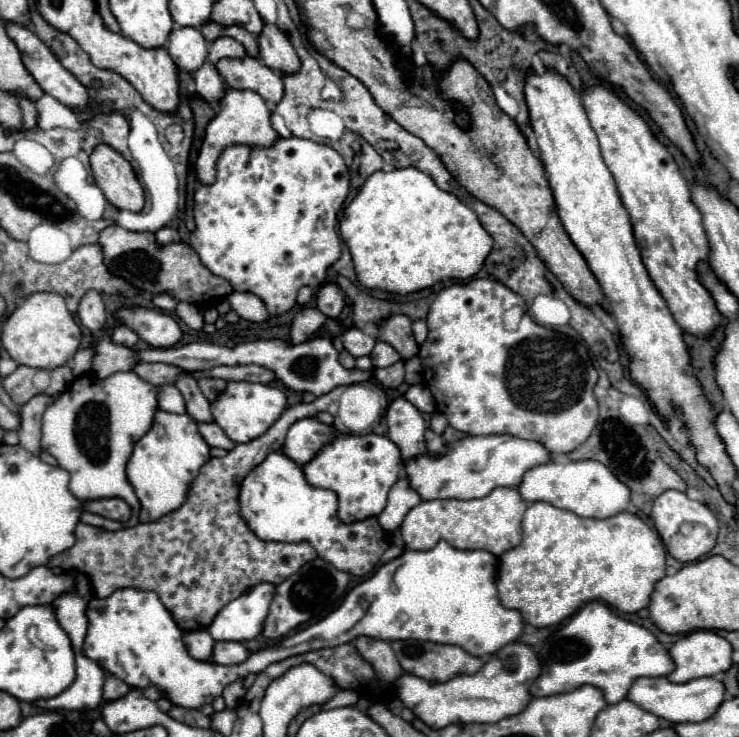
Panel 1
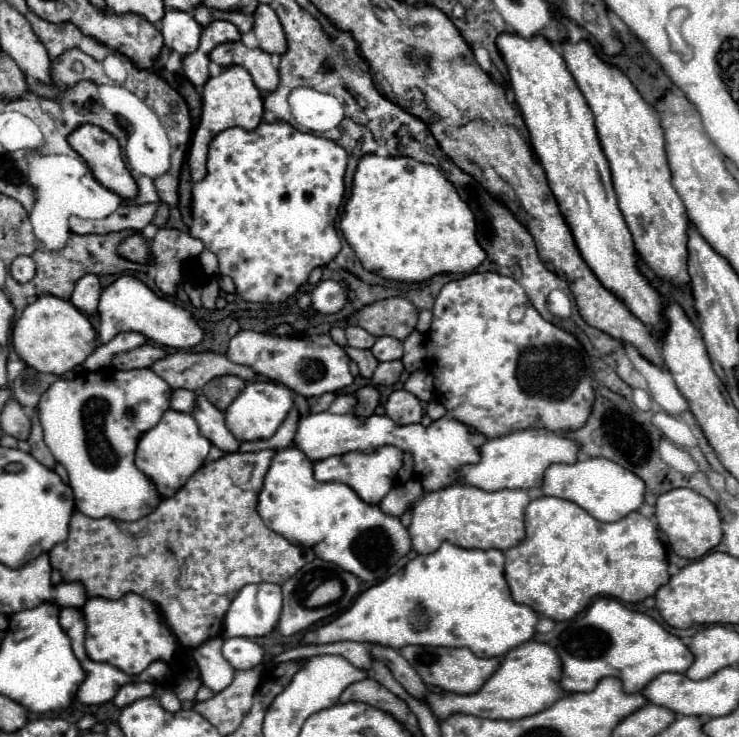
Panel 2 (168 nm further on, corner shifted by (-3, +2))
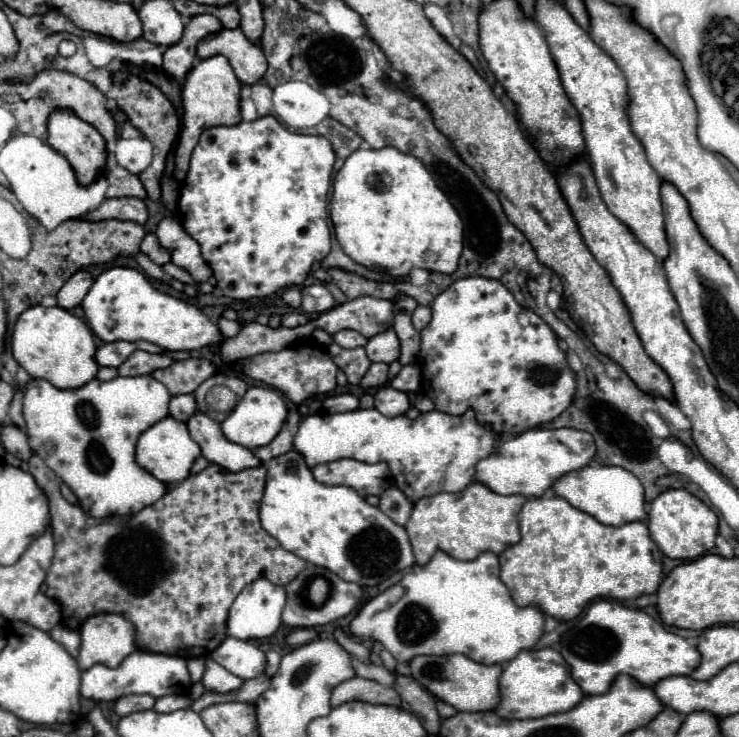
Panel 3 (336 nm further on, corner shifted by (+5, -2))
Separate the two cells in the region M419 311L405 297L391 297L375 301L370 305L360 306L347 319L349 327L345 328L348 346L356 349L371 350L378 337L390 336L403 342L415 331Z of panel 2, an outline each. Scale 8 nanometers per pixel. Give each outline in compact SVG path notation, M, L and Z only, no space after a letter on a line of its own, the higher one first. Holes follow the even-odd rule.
M391 297L360 306L347 319L374 337L390 336L403 342L415 331L419 311L405 297Z
M349 325L349 327L345 328L345 331L348 346L356 349L371 350L377 341L377 337L356 325Z

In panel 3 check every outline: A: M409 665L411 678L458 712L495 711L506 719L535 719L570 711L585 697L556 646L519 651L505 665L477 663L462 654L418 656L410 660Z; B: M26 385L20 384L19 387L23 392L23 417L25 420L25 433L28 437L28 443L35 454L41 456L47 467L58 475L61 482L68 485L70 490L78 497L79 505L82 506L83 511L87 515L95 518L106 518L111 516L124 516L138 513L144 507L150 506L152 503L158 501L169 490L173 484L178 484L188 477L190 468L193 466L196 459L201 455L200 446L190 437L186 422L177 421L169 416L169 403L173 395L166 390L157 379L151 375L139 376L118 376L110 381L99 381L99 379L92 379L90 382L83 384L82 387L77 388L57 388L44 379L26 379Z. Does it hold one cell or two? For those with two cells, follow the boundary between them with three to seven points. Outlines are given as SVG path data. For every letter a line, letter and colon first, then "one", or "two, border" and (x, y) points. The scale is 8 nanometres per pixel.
A: two, border (504, 665), (498, 679), (500, 698), (495, 710)
B: two, border (169, 416), (161, 418), (150, 426), (137, 439), (135, 447), (135, 460), (169, 487)

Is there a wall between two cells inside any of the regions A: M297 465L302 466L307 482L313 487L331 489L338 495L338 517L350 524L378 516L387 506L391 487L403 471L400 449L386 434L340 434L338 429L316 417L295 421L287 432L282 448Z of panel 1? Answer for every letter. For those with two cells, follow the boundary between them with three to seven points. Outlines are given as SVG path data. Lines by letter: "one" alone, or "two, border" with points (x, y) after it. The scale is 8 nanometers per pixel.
A: two, border (339, 434), (313, 458), (301, 465)

